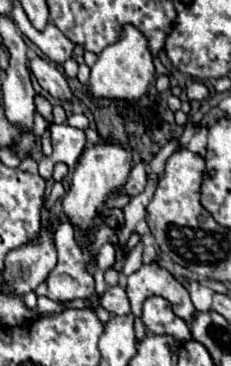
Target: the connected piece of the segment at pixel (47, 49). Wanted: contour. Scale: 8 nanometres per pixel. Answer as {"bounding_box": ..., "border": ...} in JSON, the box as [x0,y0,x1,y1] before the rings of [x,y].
{"bounding_box":[23,23,73,65],"border":[[[49,23],[43,29],[43,33],[35,29],[27,29],[27,27],[23,27],[23,31],[51,61],[63,65],[67,59],[73,57],[71,41],[63,33],[59,33],[59,29],[53,23]]]}

